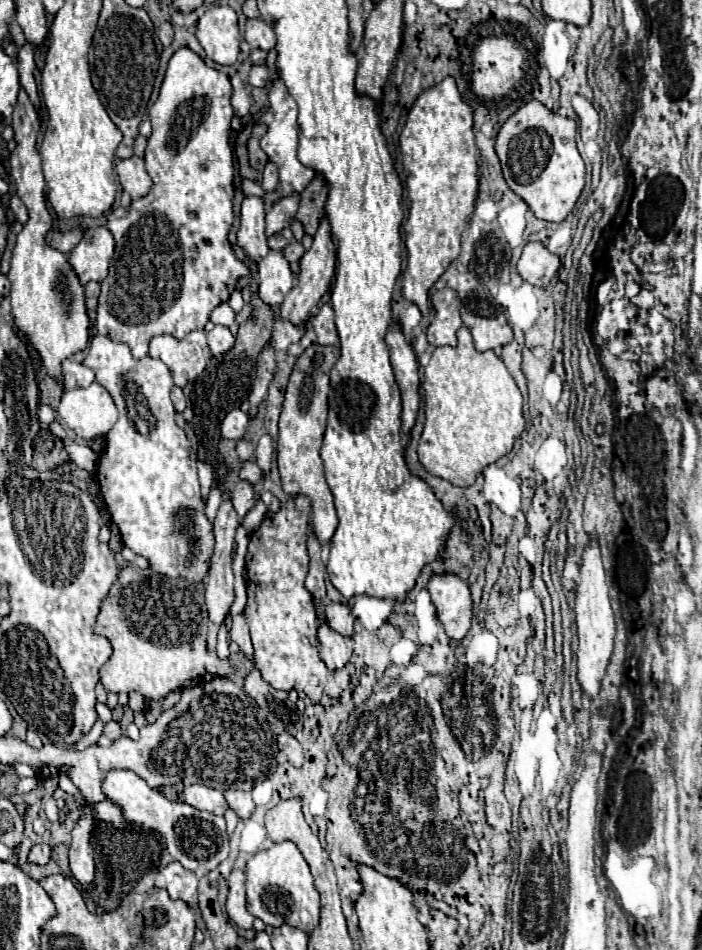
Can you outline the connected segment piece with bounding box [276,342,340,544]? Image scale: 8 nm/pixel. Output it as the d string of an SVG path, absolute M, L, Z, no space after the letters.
M318 342L310 344L298 358L292 368L288 386L286 386L286 398L280 414L280 436L276 446L278 456L278 468L282 478L282 488L286 494L296 496L304 494L312 502L312 528L316 538L322 544L328 544L336 526L336 510L332 502L332 492L324 478L324 466L320 458L320 446L322 436L326 428L326 414L328 414L328 390L330 390L330 370L334 362L340 356L340 348L336 346L322 346Z

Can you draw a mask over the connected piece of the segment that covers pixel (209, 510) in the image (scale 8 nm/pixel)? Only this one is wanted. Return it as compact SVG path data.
M212 488L212 492L210 492L210 498L208 498L208 502L206 502L206 518L210 520L210 522L214 522L214 518L216 518L216 512L218 512L218 508L220 508L220 490L218 488Z

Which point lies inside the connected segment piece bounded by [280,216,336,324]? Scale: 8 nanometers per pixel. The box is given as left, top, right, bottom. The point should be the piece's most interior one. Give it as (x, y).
(316, 274)

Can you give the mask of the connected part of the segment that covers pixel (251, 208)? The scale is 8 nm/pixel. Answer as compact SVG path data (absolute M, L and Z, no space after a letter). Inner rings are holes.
M246 196L240 206L240 228L238 228L238 244L246 250L252 262L260 262L268 252L266 234L264 234L264 198Z

